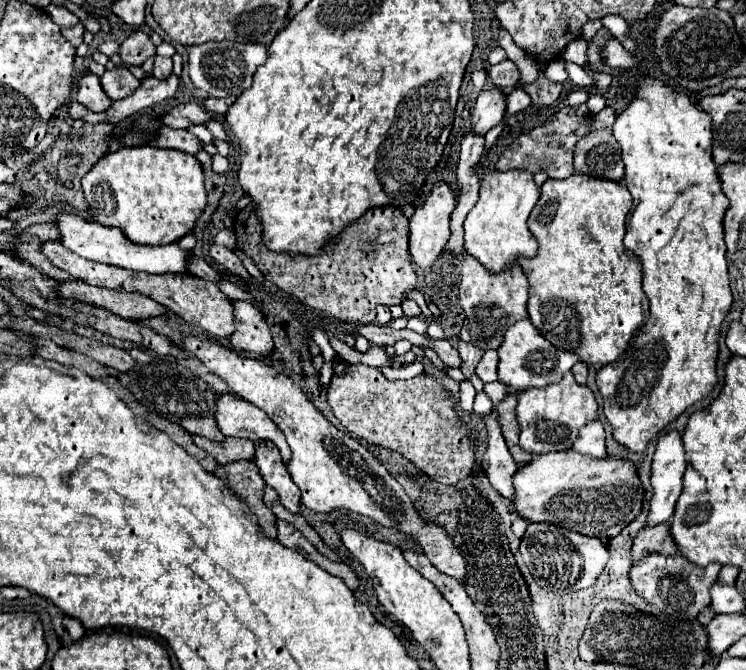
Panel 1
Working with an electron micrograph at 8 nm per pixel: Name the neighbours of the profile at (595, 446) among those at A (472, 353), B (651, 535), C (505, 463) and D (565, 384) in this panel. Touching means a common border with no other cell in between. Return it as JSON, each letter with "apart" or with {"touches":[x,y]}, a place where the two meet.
{"A":"apart","B":"apart","C":"apart","D":{"touches":[579,430]}}

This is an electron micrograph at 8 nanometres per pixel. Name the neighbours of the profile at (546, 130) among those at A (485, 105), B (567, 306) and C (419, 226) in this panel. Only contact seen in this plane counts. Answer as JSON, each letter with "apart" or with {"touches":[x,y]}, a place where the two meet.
{"A":"apart","B":{"touches":[562,178]},"C":"apart"}

